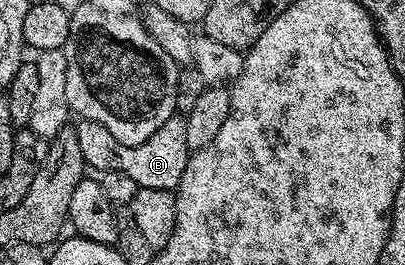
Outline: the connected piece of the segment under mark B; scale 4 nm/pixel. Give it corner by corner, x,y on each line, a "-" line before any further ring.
173,116
149,136
136,146
126,146
121,144
105,128
96,122
80,121
74,127
77,136
77,144
81,144
81,156
88,167
91,166
95,172
112,170
113,172
125,172
125,176
131,177
139,188
161,188
174,192
181,184
181,176
185,176
187,161
191,159
193,151
188,144
186,135
186,117

